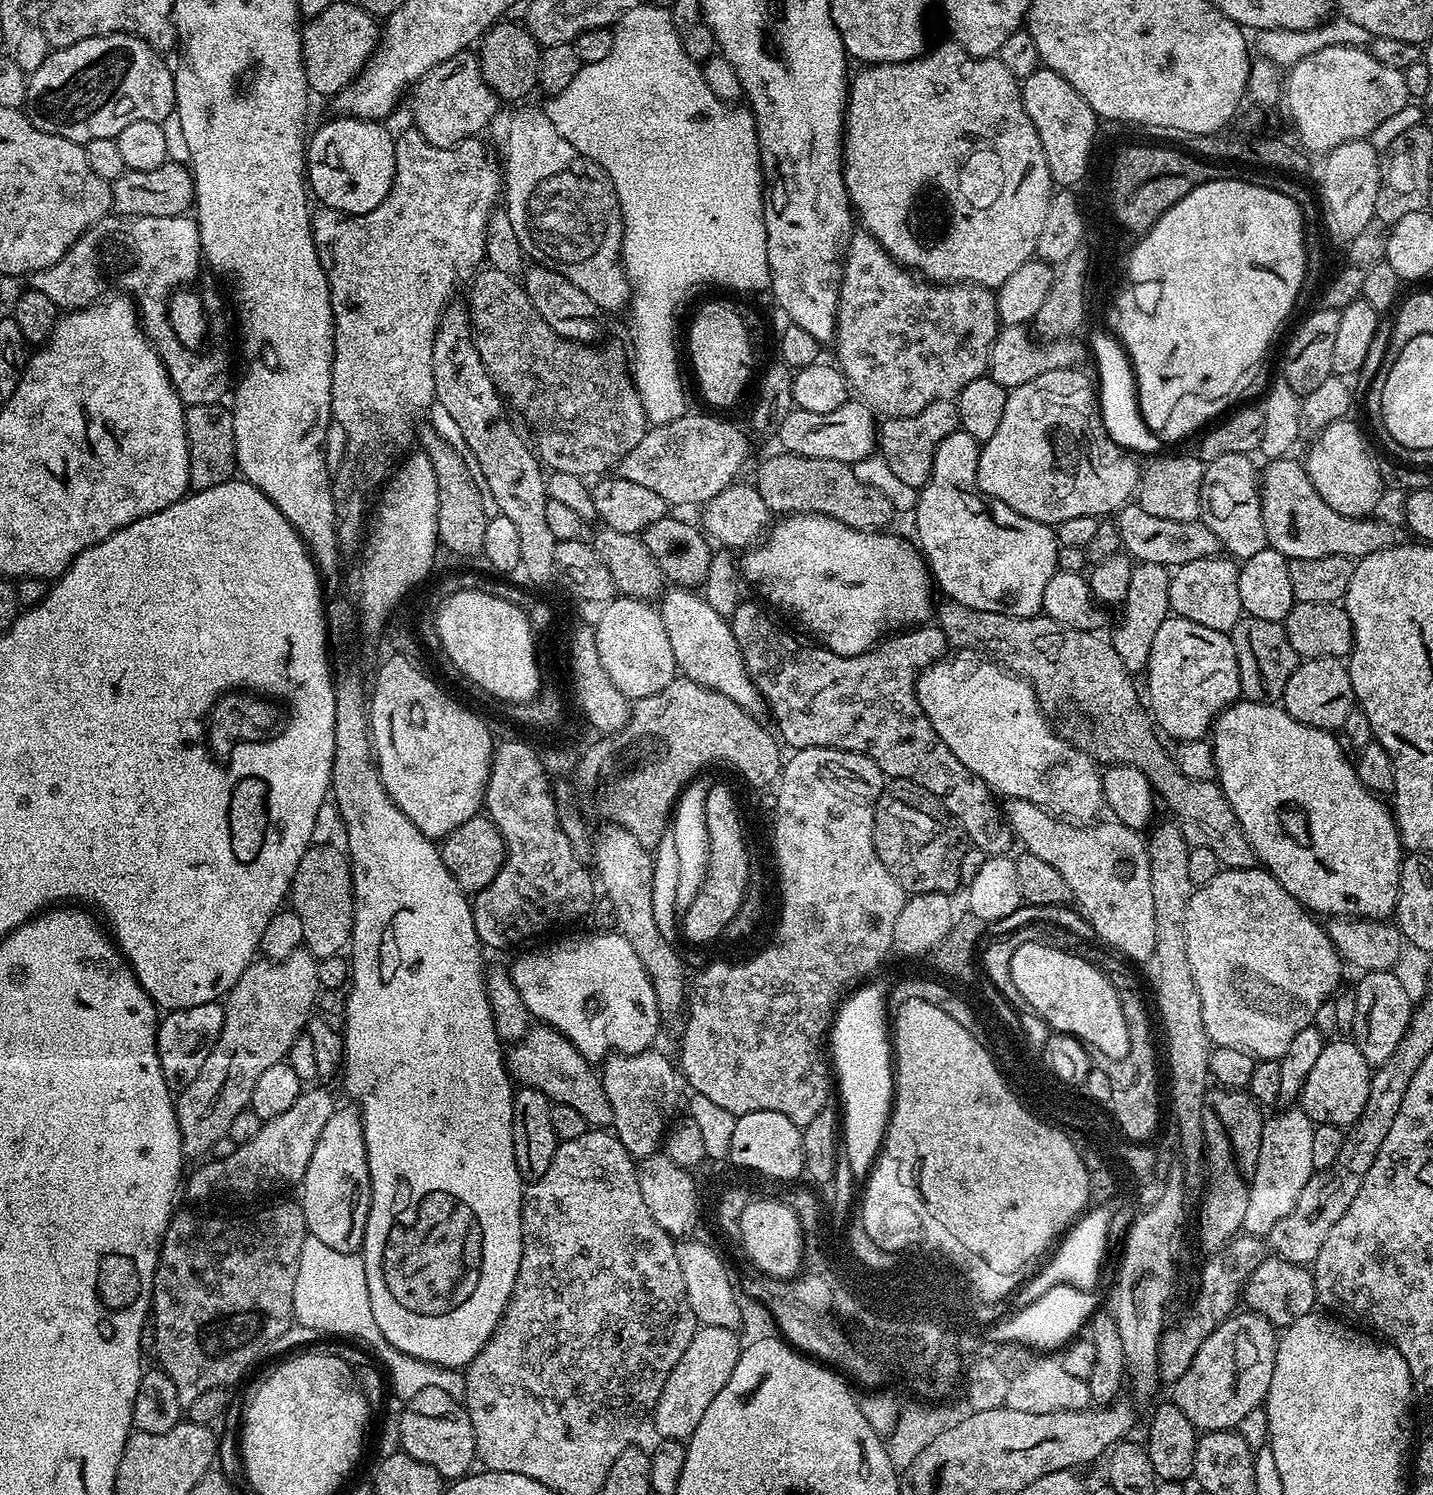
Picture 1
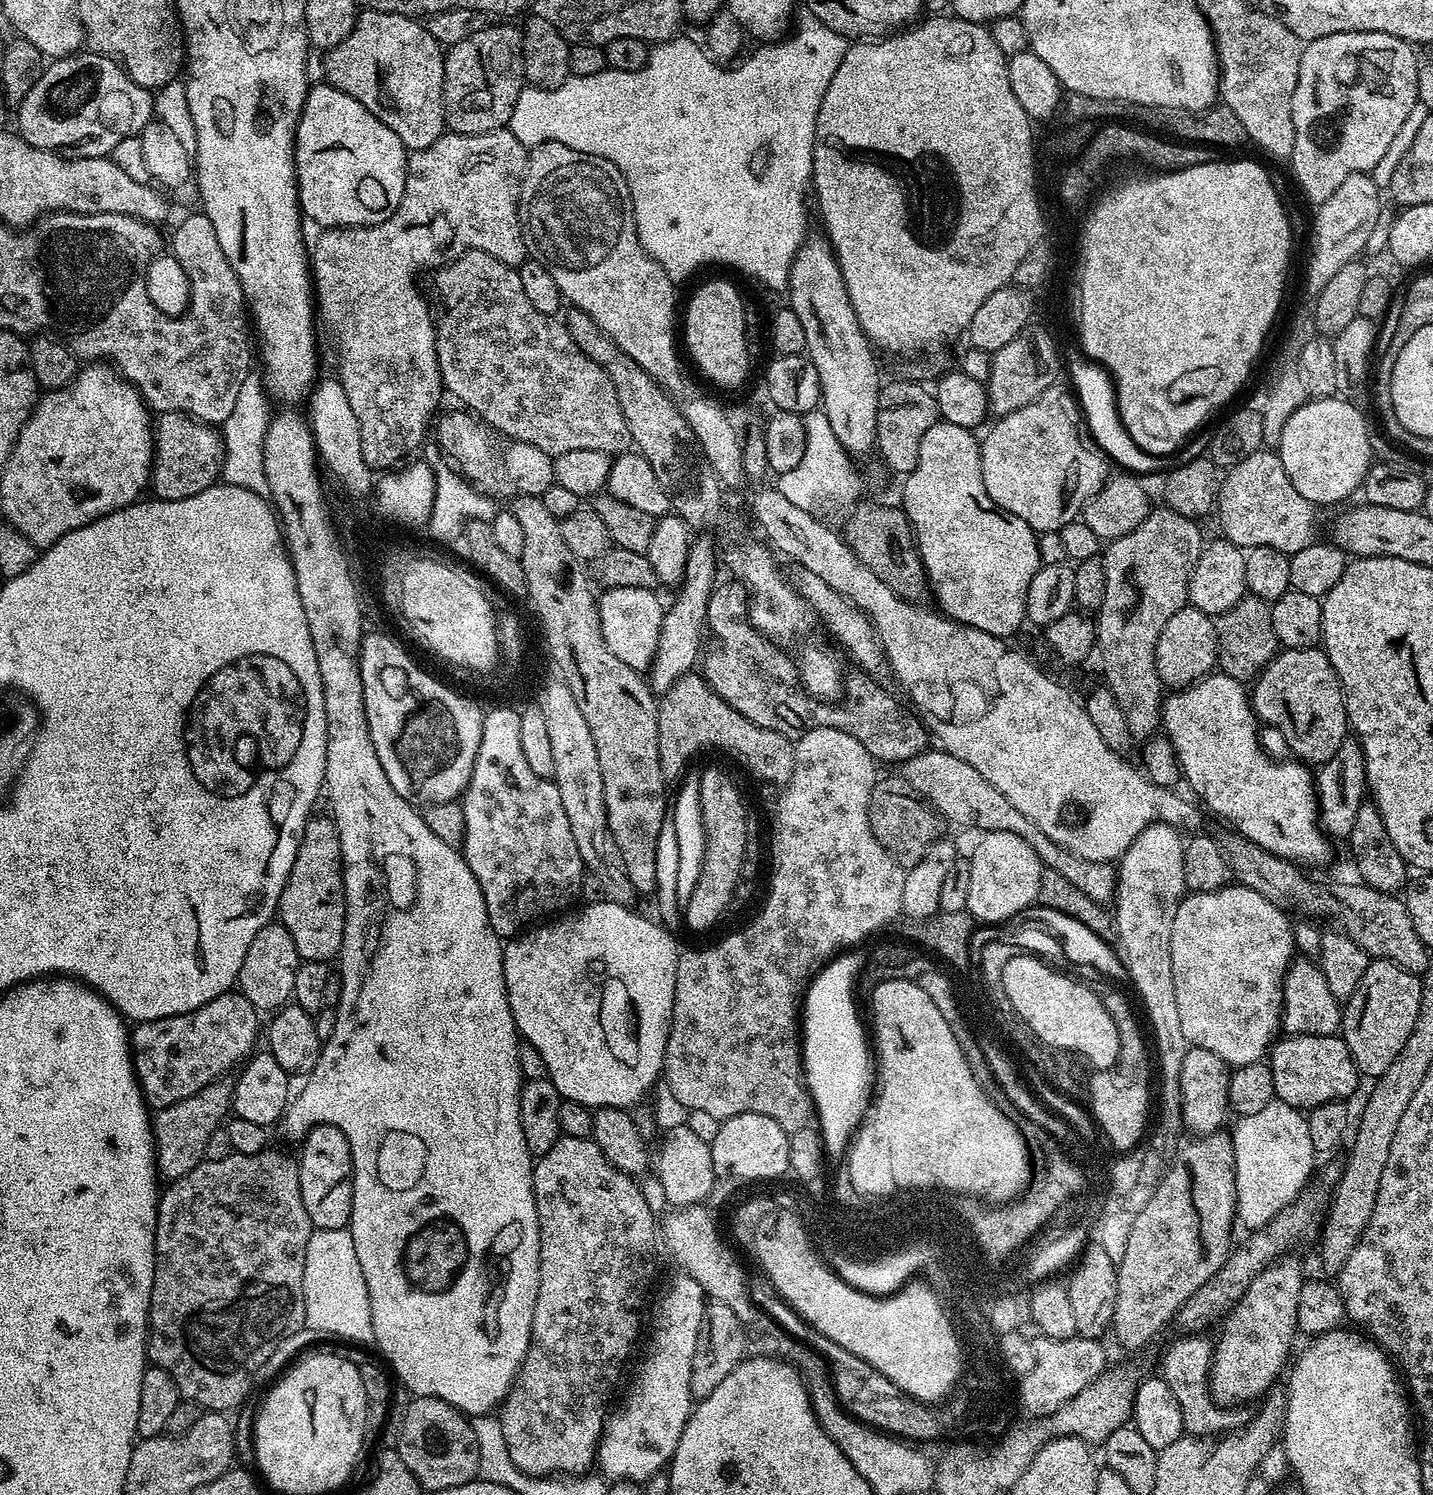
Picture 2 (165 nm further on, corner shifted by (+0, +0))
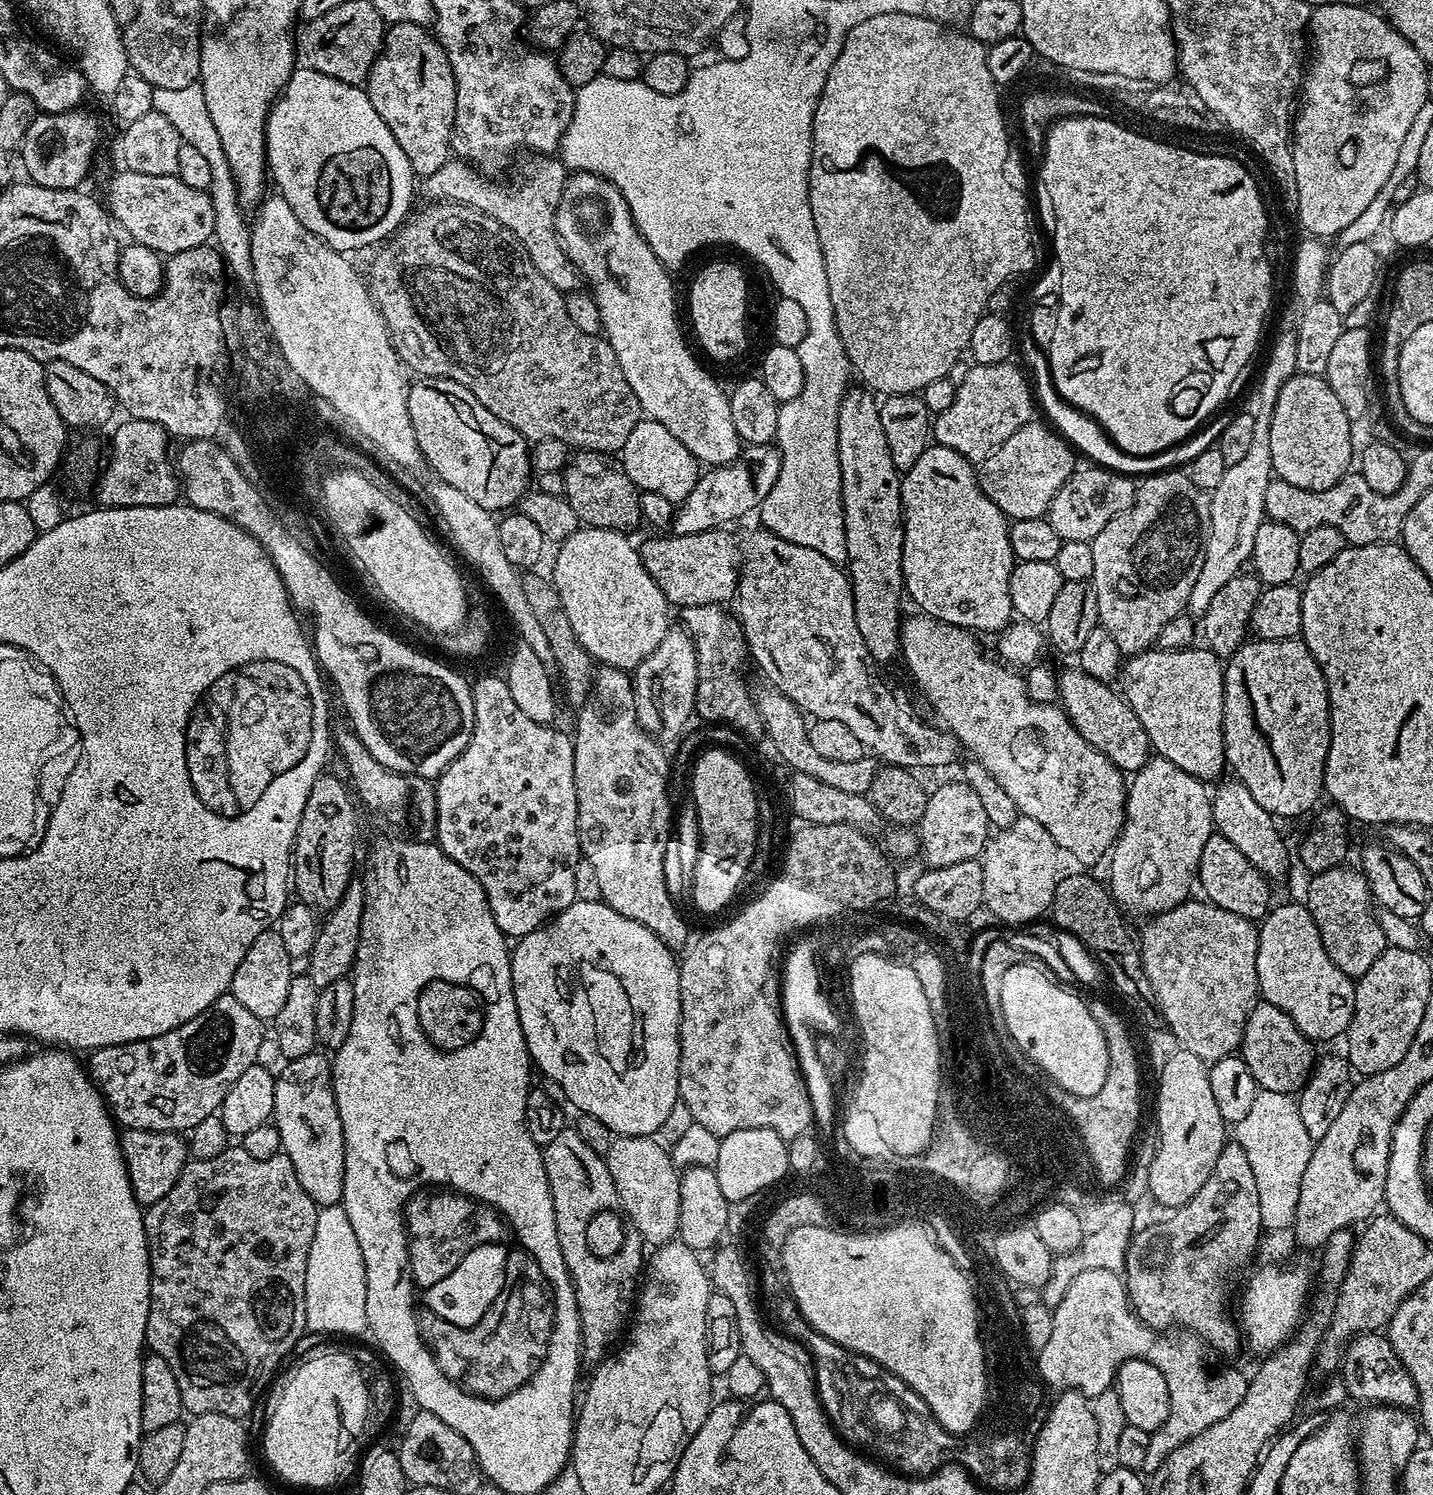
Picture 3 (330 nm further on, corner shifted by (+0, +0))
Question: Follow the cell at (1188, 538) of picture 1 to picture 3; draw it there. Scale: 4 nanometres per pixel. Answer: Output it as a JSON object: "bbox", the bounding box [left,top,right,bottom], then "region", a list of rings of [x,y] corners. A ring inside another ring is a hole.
{"bbox":[1046,466,1137,542],"region":[[[1103,466],[1087,467],[1077,467],[1072,477],[1062,486],[1062,490],[1054,494],[1048,507],[1046,519],[1050,526],[1054,526],[1054,530],[1058,530],[1061,541],[1091,542],[1098,530],[1102,530],[1102,526],[1106,526],[1110,518],[1125,512],[1136,497],[1137,481],[1131,475],[1113,472]]]}

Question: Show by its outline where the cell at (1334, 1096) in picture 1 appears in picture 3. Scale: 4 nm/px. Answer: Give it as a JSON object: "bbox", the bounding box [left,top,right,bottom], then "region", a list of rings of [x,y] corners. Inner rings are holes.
{"bbox":[1238,1002,1313,1094],"region":[[[1257,1002],[1248,1012],[1244,1037],[1238,1052],[1261,1089],[1274,1090],[1278,1094],[1296,1094],[1312,1074],[1312,1048],[1313,1041],[1301,1034],[1298,1026],[1294,1026],[1294,1022],[1285,1012],[1278,1010],[1278,1006]]]}

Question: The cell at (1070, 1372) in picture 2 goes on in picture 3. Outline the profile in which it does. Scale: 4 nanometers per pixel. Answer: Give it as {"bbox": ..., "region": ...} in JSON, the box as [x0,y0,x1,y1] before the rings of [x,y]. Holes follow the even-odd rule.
{"bbox":[1034,1270,1249,1473],"region":[[[1082,1270],[1070,1283],[1062,1302],[1052,1310],[1052,1317],[1054,1326],[1050,1342],[1038,1350],[1040,1357],[1034,1365],[1042,1381],[1051,1380],[1066,1388],[1102,1391],[1113,1387],[1116,1371],[1127,1360],[1145,1360],[1162,1370],[1162,1378],[1166,1378],[1166,1387],[1170,1390],[1174,1422],[1163,1424],[1154,1433],[1154,1447],[1146,1450],[1145,1473],[1155,1472],[1175,1448],[1202,1434],[1202,1430],[1214,1426],[1214,1422],[1222,1422],[1222,1418],[1246,1398],[1249,1377],[1236,1368],[1211,1372],[1204,1357],[1206,1345],[1200,1337],[1191,1334],[1168,1336],[1172,1334],[1157,1331],[1151,1323],[1141,1319],[1128,1300],[1128,1290],[1120,1272]]]}

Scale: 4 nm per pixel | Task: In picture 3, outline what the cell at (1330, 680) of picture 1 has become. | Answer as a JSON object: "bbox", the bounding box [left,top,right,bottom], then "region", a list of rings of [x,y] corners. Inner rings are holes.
{"bbox":[1224,639,1332,818],"region":[[[1249,639],[1243,646],[1227,657],[1224,664],[1224,758],[1229,769],[1234,771],[1235,779],[1242,781],[1246,790],[1254,797],[1254,802],[1262,806],[1273,818],[1280,816],[1304,816],[1308,811],[1321,803],[1324,792],[1324,771],[1326,770],[1326,758],[1330,750],[1330,738],[1332,737],[1332,723],[1330,722],[1330,702],[1328,701],[1328,687],[1326,678],[1310,650],[1305,646],[1303,639],[1295,640],[1261,640]]]}

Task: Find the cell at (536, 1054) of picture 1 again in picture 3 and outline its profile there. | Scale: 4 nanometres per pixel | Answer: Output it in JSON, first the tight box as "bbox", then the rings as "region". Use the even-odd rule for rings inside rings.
{"bbox":[606,1136,681,1246],"region":[[[616,1136],[610,1150],[606,1153],[610,1178],[614,1178],[616,1198],[627,1223],[634,1227],[635,1235],[639,1236],[648,1246],[667,1244],[677,1235],[679,1230],[679,1186],[681,1169],[672,1161],[671,1151],[659,1139],[651,1136]]]}

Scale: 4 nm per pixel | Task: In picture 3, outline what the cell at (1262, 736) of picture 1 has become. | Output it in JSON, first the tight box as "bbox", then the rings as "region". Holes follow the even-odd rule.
{"bbox":[1122,646,1226,782],"region":[[[1207,646],[1196,647],[1160,648],[1127,657],[1122,695],[1138,714],[1157,757],[1169,759],[1200,781],[1216,782],[1226,772],[1224,664]]]}

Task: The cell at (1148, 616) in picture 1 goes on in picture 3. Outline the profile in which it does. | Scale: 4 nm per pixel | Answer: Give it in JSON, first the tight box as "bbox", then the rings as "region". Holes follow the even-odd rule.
{"bbox":[1090,471,1211,657],"region":[[[1187,471],[1153,472],[1137,483],[1132,505],[1122,514],[1110,518],[1091,540],[1094,574],[1090,582],[1098,594],[1099,625],[1110,632],[1125,657],[1149,651],[1159,641],[1162,626],[1187,609],[1190,590],[1194,590],[1194,581],[1202,570],[1210,530],[1211,501],[1209,493],[1190,482]]]}

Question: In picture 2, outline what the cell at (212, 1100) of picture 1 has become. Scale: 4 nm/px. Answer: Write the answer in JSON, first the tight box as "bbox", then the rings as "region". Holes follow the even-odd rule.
{"bbox":[152,1078,232,1182],"region":[[[221,1078],[206,1086],[198,1094],[190,1098],[182,1098],[182,1102],[174,1102],[170,1106],[159,1109],[152,1122],[152,1138],[156,1141],[156,1171],[165,1181],[171,1182],[190,1174],[194,1166],[198,1166],[205,1159],[204,1151],[210,1136],[225,1123],[232,1107],[232,1084]]]}

